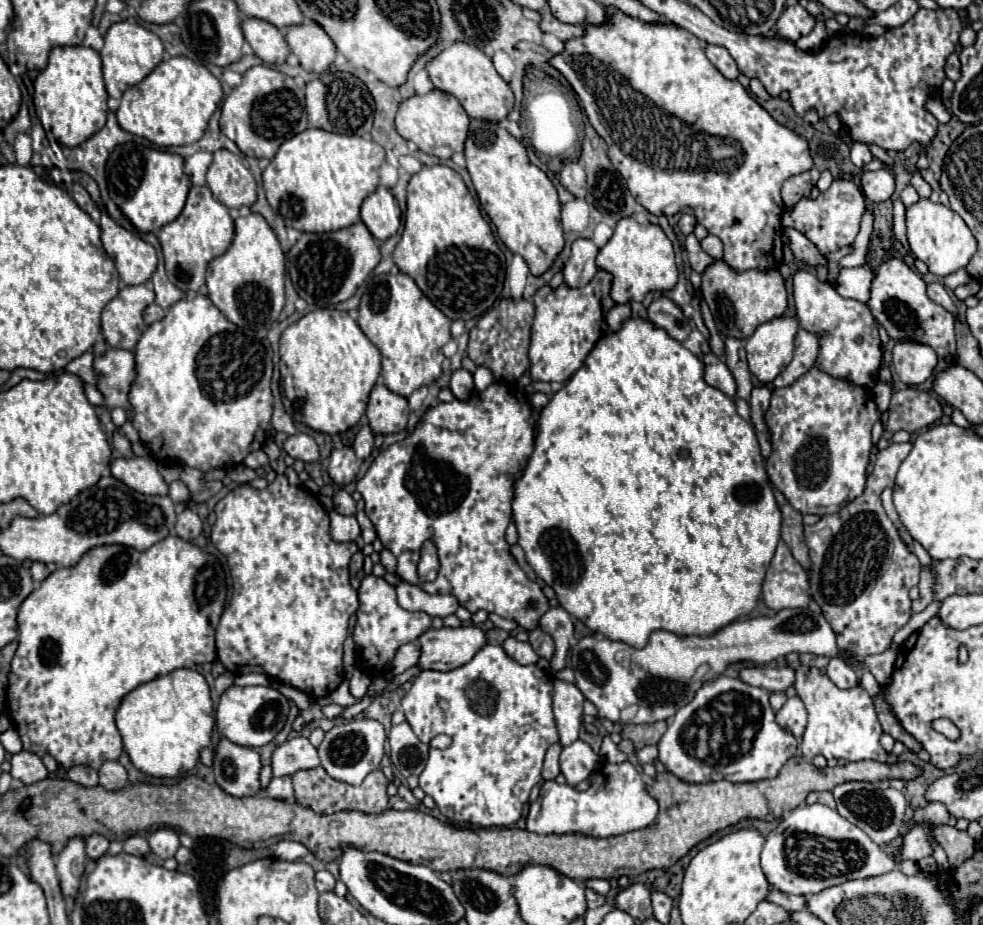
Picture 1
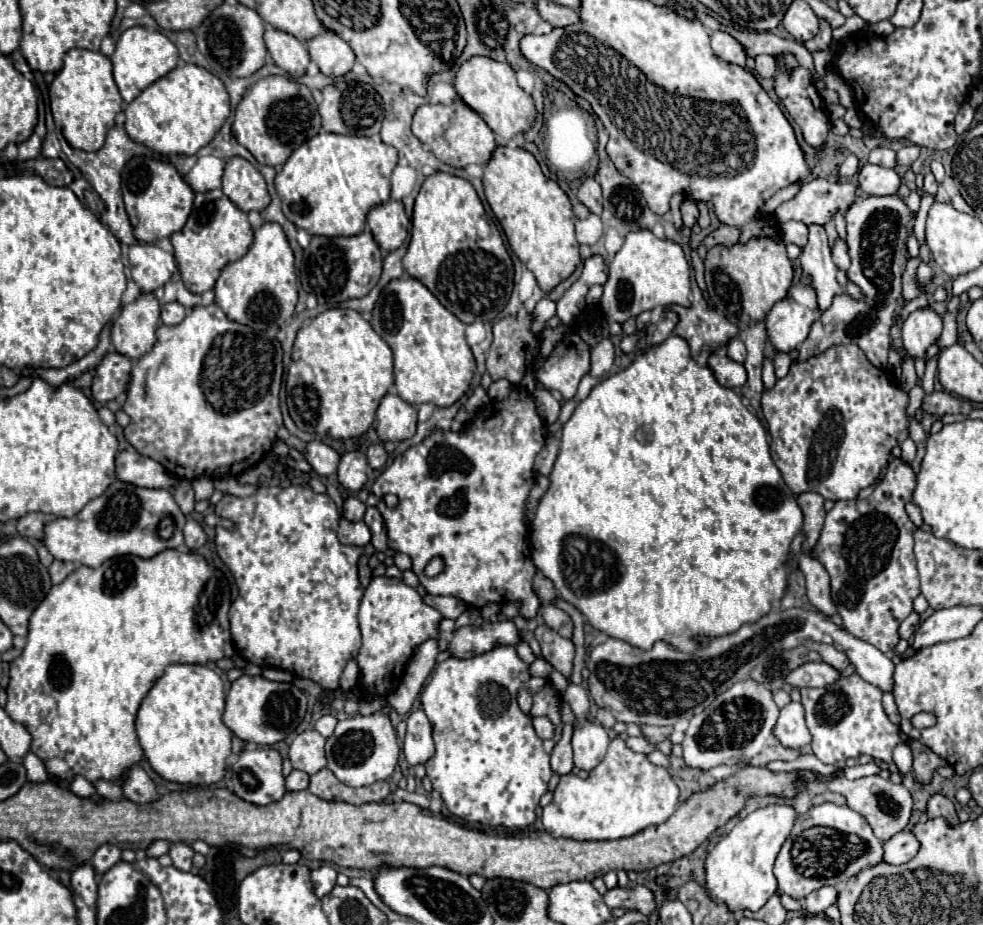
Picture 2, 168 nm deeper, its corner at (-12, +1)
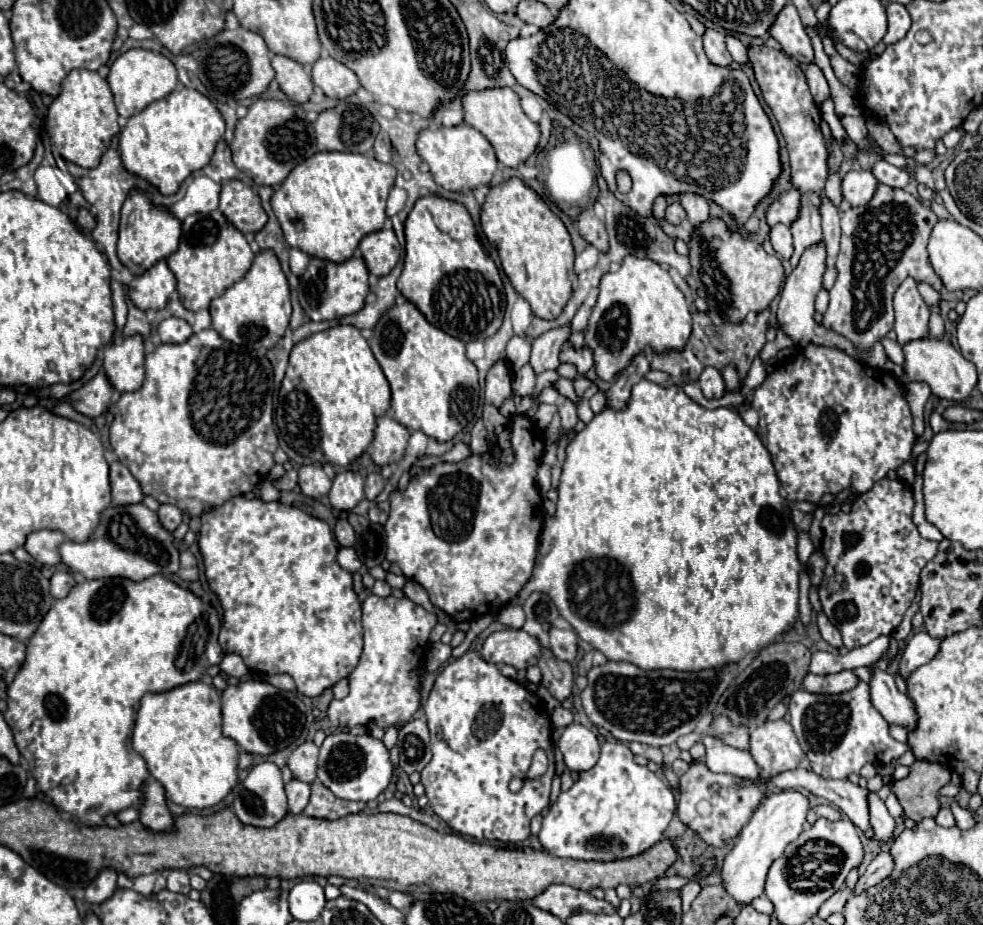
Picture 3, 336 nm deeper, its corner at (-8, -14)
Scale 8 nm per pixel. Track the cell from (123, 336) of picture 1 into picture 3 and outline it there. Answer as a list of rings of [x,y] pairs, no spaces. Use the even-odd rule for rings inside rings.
[[[135,333],[123,337],[119,343],[105,347],[103,351],[103,369],[115,387],[115,391],[137,391],[145,379],[145,349],[143,335]]]

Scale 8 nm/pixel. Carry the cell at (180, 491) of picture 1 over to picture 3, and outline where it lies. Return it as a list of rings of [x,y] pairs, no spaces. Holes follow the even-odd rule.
[[[161,505],[157,515],[159,515],[161,525],[165,529],[169,529],[169,531],[175,531],[181,525],[181,519],[183,519],[183,511],[179,507],[175,507],[175,505]]]

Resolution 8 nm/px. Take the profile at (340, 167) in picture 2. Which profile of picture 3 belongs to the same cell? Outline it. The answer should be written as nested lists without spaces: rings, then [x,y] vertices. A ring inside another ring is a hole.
[[[325,151],[315,153],[313,157],[299,163],[287,179],[281,183],[281,187],[271,197],[271,207],[275,211],[275,217],[281,223],[283,235],[291,247],[297,247],[305,251],[311,257],[329,259],[335,263],[341,263],[343,259],[353,257],[359,241],[373,231],[379,231],[387,219],[385,215],[385,201],[387,193],[393,187],[395,181],[395,167],[389,163],[381,163],[375,157],[359,155],[359,153],[337,153],[337,151]]]

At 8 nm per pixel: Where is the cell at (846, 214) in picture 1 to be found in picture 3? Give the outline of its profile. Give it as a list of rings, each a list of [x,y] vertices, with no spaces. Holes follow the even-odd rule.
[[[787,191],[783,193],[767,211],[767,223],[769,227],[775,227],[775,223],[783,223],[791,227],[801,211],[801,195],[799,191]]]

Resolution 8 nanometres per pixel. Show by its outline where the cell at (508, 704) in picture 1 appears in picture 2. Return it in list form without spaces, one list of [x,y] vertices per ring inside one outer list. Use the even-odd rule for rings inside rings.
[[[499,646],[491,652],[473,656],[473,658],[447,658],[439,662],[431,672],[431,678],[421,694],[421,706],[433,726],[433,740],[437,744],[435,754],[425,762],[427,776],[449,808],[451,814],[467,820],[481,822],[489,826],[505,828],[525,828],[535,820],[535,808],[539,798],[547,792],[551,778],[551,750],[561,738],[561,700],[555,688],[545,678],[535,678],[527,672],[527,664],[517,656],[513,646]],[[527,684],[533,690],[533,708],[531,716],[547,716],[555,724],[555,736],[551,740],[541,740],[535,734],[531,718],[527,718],[519,704],[517,692]]]

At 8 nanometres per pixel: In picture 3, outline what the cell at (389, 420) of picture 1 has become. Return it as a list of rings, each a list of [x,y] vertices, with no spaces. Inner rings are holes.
[[[389,415],[377,419],[375,437],[369,445],[369,455],[377,465],[395,463],[403,457],[409,441],[409,429]]]

